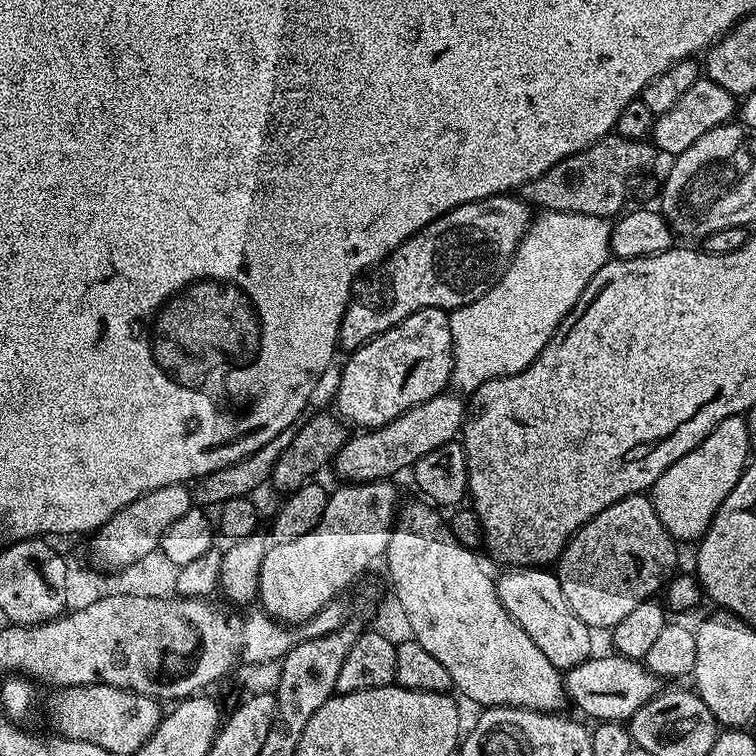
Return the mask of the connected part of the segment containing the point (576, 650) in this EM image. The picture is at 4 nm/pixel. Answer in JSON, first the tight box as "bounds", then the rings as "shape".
{"bounds":[495,566,593,670],"shape":[[[540,566],[522,568],[509,567],[501,576],[495,577],[498,598],[502,606],[506,606],[506,614],[530,634],[531,640],[538,645],[538,650],[554,662],[554,666],[561,670],[567,670],[578,666],[584,660],[593,655],[593,633],[570,610],[570,602],[562,594],[562,586],[558,582],[555,571],[545,570]]]}

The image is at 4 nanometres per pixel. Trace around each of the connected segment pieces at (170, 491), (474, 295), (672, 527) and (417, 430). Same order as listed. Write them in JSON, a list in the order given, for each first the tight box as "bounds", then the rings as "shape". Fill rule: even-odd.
[{"bounds":[91,484,194,570],"shape":[[[188,484],[158,486],[158,490],[150,490],[150,494],[142,494],[130,502],[130,506],[118,510],[118,514],[97,528],[91,537],[92,554],[100,562],[99,567],[104,570],[121,569],[145,558],[146,554],[159,549],[162,534],[170,530],[170,525],[193,507],[194,496]]]},{"bounds":[339,194,533,354],"shape":[[[505,194],[466,202],[430,221],[420,232],[414,233],[408,240],[403,240],[387,258],[375,265],[353,287],[352,298],[342,318],[339,347],[343,351],[345,348],[345,353],[351,354],[369,340],[402,322],[402,318],[418,310],[423,308],[451,310],[482,298],[482,294],[486,294],[486,290],[493,288],[503,276],[533,219],[533,209],[525,204],[519,195]]]},{"bounds":[650,415,753,541],"shape":[[[743,415],[722,418],[722,422],[690,454],[682,454],[674,466],[670,466],[654,482],[650,489],[650,499],[658,514],[658,522],[666,526],[672,539],[699,541],[710,526],[718,506],[726,502],[726,494],[738,486],[744,469],[750,463],[748,451],[753,451],[748,433],[748,421]]]},{"bounds":[334,394,466,484],"shape":[[[441,394],[428,400],[425,404],[419,404],[410,409],[409,412],[403,412],[396,420],[392,420],[383,428],[375,430],[364,430],[359,434],[353,435],[344,441],[342,450],[337,454],[334,461],[334,469],[341,476],[341,481],[351,482],[354,484],[365,484],[371,480],[387,480],[396,478],[399,472],[411,469],[426,454],[430,454],[430,450],[438,450],[438,446],[453,443],[461,435],[464,421],[466,419],[466,404],[459,400],[461,397],[448,396],[449,394]]]}]

